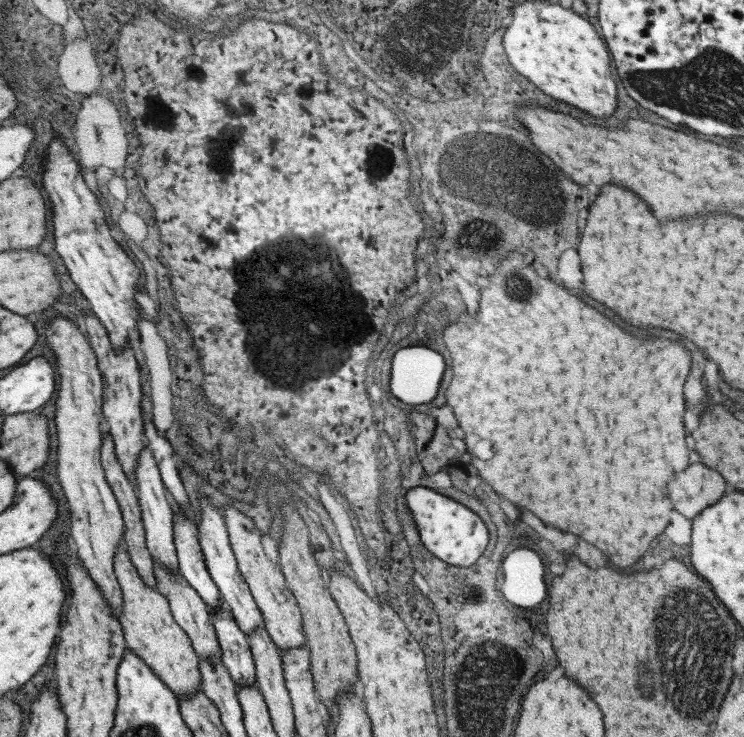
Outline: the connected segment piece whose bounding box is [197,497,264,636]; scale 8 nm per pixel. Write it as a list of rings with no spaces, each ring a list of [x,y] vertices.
[[[208,497],[200,498],[200,508],[202,518],[200,518],[200,524],[197,525],[197,529],[199,532],[199,543],[208,572],[212,580],[216,583],[219,593],[222,594],[224,604],[231,609],[231,613],[237,625],[245,632],[246,636],[249,636],[254,629],[258,629],[259,626],[264,625],[263,614],[256,605],[251,590],[238,568],[235,554],[231,549],[229,532],[227,531],[222,514]]]

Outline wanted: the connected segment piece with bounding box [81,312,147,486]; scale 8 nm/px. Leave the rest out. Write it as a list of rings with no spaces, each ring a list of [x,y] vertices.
[[[88,312],[81,320],[83,331],[87,335],[90,346],[96,353],[98,368],[100,369],[104,390],[102,410],[103,416],[108,424],[108,432],[113,438],[115,453],[123,471],[129,478],[131,484],[135,486],[135,470],[139,461],[140,451],[146,446],[146,439],[143,428],[143,410],[140,406],[142,389],[140,386],[139,368],[132,351],[128,345],[118,352],[113,348],[108,331],[92,312]]]

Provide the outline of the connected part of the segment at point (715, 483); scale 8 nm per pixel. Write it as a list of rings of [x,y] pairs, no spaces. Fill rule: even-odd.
[[[700,462],[678,472],[668,488],[674,508],[692,521],[700,511],[716,504],[725,495],[726,481],[719,472]]]

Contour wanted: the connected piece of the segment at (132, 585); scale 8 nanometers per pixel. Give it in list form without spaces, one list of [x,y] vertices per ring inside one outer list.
[[[123,540],[115,548],[114,570],[123,594],[123,613],[120,613],[119,621],[127,648],[136,653],[178,698],[201,689],[199,658],[190,637],[174,620],[169,600],[148,586],[138,574]]]

